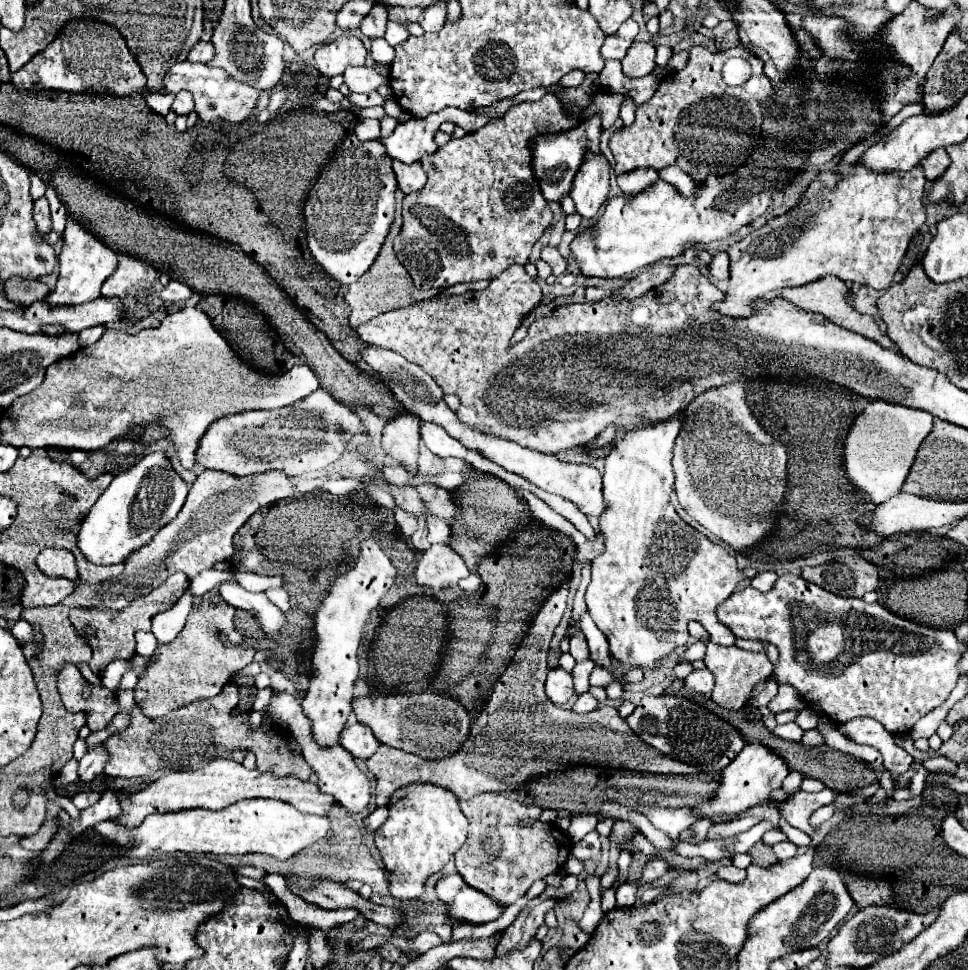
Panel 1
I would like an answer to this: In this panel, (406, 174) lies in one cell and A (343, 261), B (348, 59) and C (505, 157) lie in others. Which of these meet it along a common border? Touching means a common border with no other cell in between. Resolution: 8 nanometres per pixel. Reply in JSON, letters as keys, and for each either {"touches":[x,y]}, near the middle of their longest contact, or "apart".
{"A":{"touches":[395,175]},"B":"apart","C":{"touches":[425,182]}}

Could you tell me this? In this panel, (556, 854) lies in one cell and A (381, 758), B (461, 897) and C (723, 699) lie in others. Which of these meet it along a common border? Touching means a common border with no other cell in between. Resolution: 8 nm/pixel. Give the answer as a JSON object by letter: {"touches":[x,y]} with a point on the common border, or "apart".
{"A":{"touches":[483,792]},"B":{"touches":[480,889]},"C":"apart"}

